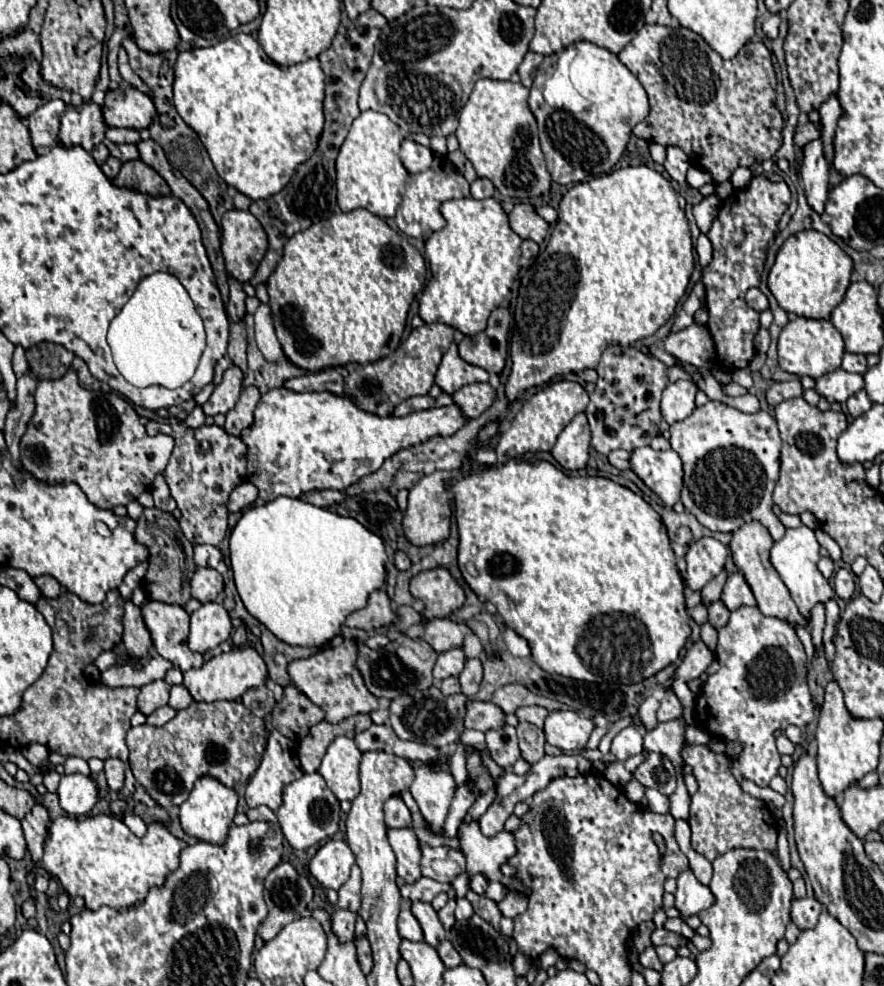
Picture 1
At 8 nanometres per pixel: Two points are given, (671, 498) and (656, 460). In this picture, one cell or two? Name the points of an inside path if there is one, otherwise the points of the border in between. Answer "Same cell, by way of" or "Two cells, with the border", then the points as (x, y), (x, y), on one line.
Same cell, by way of (665, 479)

